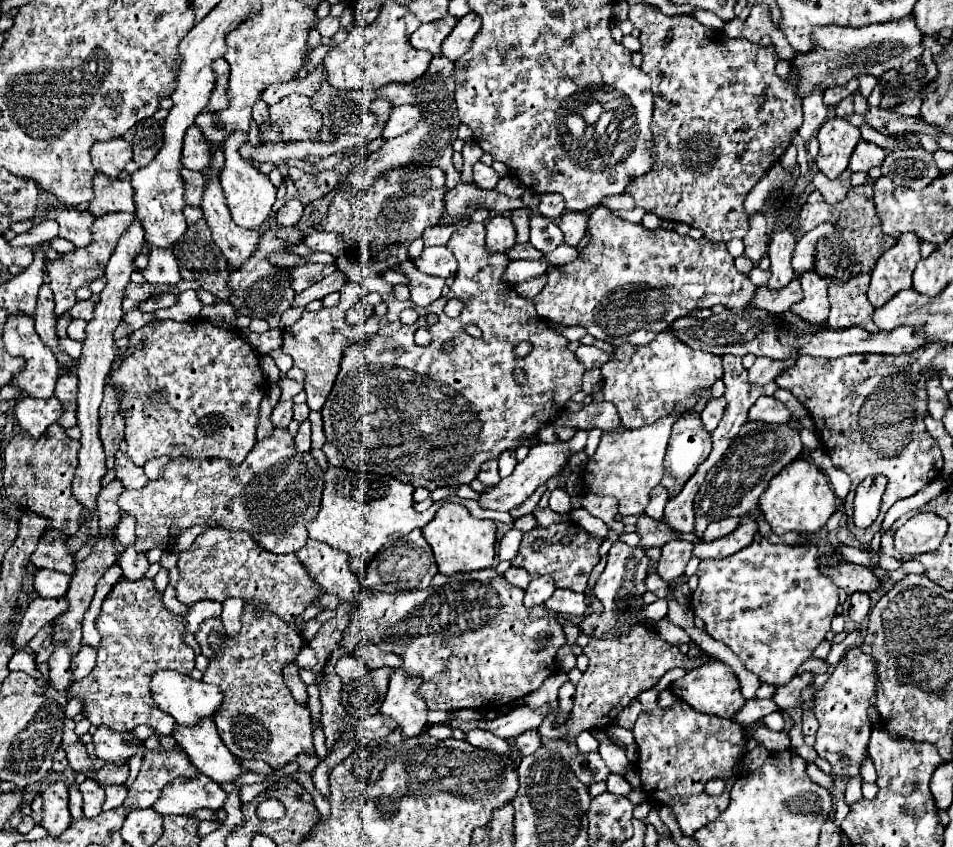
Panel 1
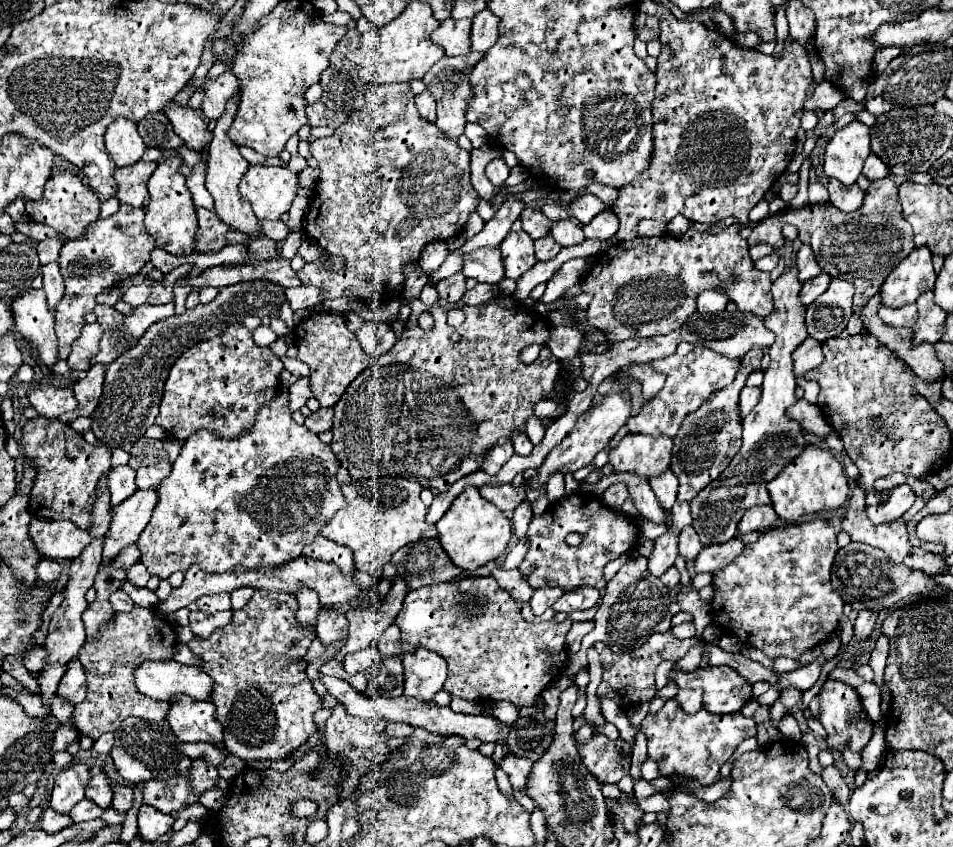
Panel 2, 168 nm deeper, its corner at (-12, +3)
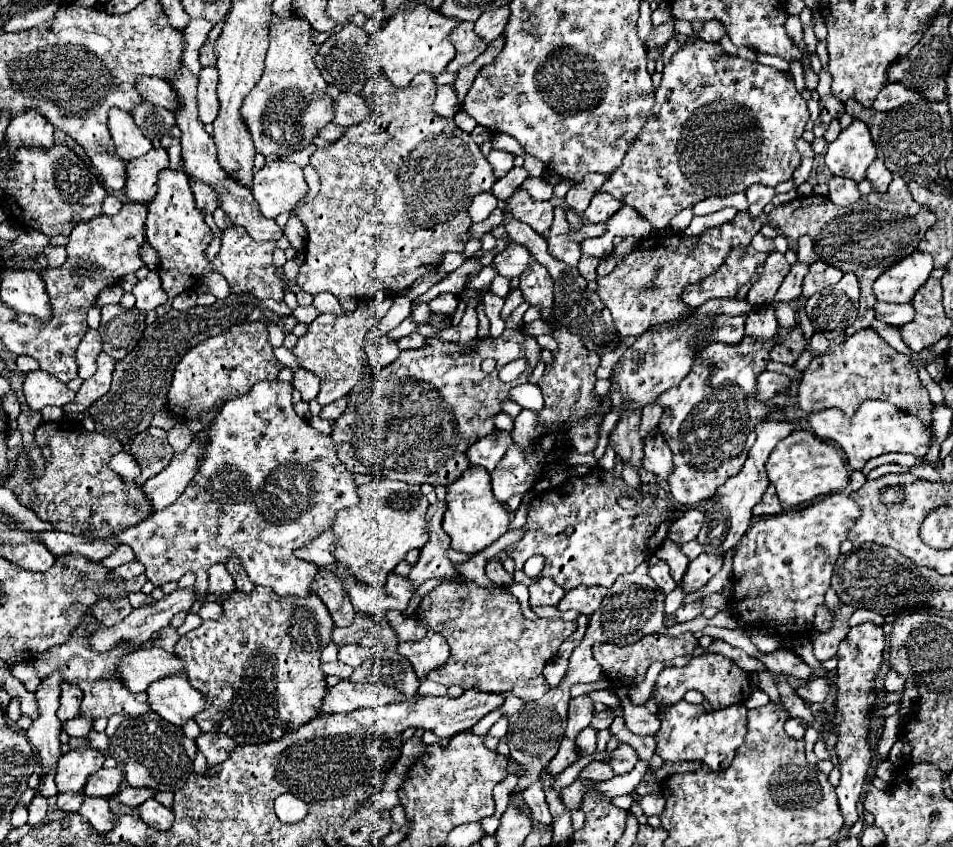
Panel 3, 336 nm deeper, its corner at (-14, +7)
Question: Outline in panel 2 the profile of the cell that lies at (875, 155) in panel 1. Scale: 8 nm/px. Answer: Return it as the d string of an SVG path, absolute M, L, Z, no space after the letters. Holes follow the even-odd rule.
M870 154L868 156L868 160L864 162L864 172L862 172L870 182L874 182L874 180L880 180L880 178L886 178L890 172L888 172L888 168L886 168L886 164L878 158L878 156L874 156L874 154Z

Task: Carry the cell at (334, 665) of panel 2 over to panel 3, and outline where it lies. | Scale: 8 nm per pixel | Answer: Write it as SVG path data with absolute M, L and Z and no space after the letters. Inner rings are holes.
M336 660L336 662L326 662L326 664L322 664L322 672L324 672L326 676L338 676L338 678L342 678L342 680L348 680L348 678L352 676L354 668L350 668L348 664Z

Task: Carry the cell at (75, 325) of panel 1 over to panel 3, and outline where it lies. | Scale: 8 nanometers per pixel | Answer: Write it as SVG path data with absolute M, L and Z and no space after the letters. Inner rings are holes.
M88 330L76 350L78 376L82 380L88 380L96 372L96 358L100 352L102 352L102 340L98 330Z

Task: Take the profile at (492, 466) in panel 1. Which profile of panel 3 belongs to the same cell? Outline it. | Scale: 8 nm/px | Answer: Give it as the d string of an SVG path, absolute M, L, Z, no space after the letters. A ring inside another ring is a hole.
M496 430L494 434L484 436L482 440L478 440L476 444L470 446L470 450L468 450L470 464L482 466L488 472L492 472L510 446L512 446L512 436L508 432Z

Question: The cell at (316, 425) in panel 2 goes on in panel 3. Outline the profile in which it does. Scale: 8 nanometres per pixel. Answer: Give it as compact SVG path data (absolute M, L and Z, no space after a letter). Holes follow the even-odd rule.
M344 396L344 398L340 398L340 400L336 400L336 402L328 404L328 406L324 406L324 410L322 410L320 418L324 418L324 420L336 420L336 418L344 412L346 402L348 402L348 398Z

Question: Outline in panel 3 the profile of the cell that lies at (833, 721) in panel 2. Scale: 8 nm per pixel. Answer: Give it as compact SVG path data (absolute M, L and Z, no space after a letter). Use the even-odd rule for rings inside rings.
M816 678L812 682L806 682L802 684L798 690L798 696L806 702L818 702L818 704L824 704L826 698L828 698L828 692L830 692L830 680L828 678Z

